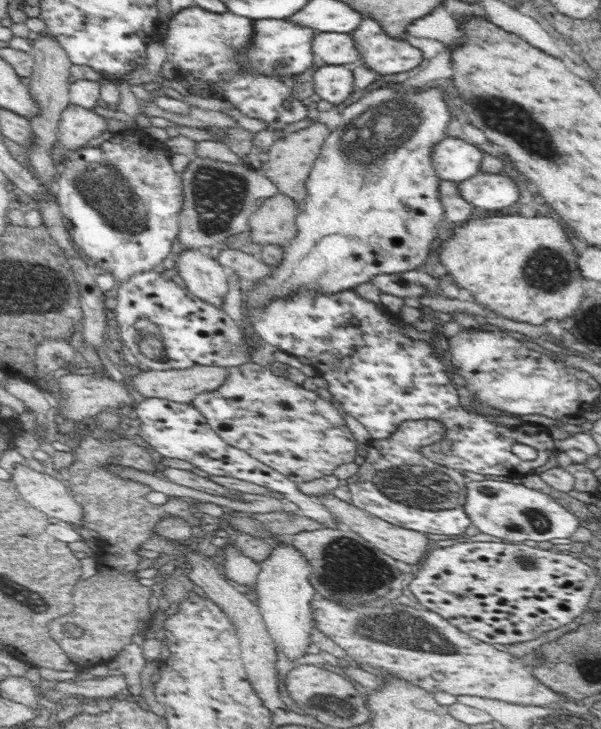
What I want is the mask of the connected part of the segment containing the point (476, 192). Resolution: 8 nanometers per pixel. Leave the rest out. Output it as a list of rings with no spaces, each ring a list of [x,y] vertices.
[[[479,172],[477,176],[460,182],[459,192],[469,204],[483,210],[502,210],[516,204],[520,198],[514,180],[502,176],[502,172]]]

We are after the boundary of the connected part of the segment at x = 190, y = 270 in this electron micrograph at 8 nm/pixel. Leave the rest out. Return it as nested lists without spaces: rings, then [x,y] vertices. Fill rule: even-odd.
[[[196,248],[183,250],[180,256],[174,256],[173,259],[176,262],[175,270],[186,288],[196,298],[221,308],[228,294],[229,270],[209,257],[206,251]]]

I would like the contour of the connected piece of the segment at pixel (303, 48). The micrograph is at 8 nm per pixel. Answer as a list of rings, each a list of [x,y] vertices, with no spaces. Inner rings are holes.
[[[262,19],[254,20],[254,40],[250,46],[250,52],[244,54],[242,60],[246,60],[246,67],[256,69],[264,75],[276,77],[292,77],[304,72],[314,62],[312,52],[312,40],[318,32],[312,28],[292,23],[288,19]]]

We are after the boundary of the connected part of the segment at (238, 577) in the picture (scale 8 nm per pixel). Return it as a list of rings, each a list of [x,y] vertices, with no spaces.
[[[231,539],[229,540],[228,548],[226,548],[226,558],[224,564],[226,571],[224,576],[239,584],[254,588],[255,582],[257,581],[257,574],[261,567],[259,563],[248,556],[244,556],[234,546]]]

